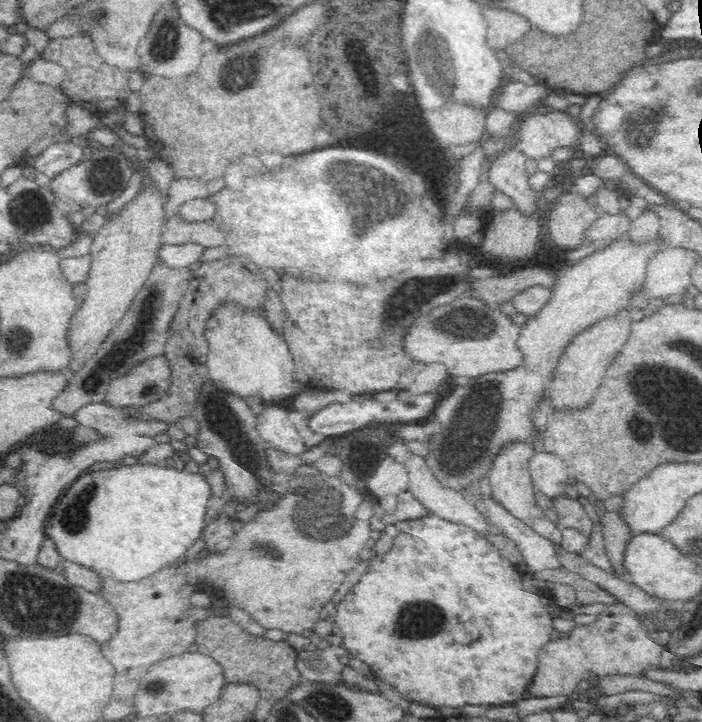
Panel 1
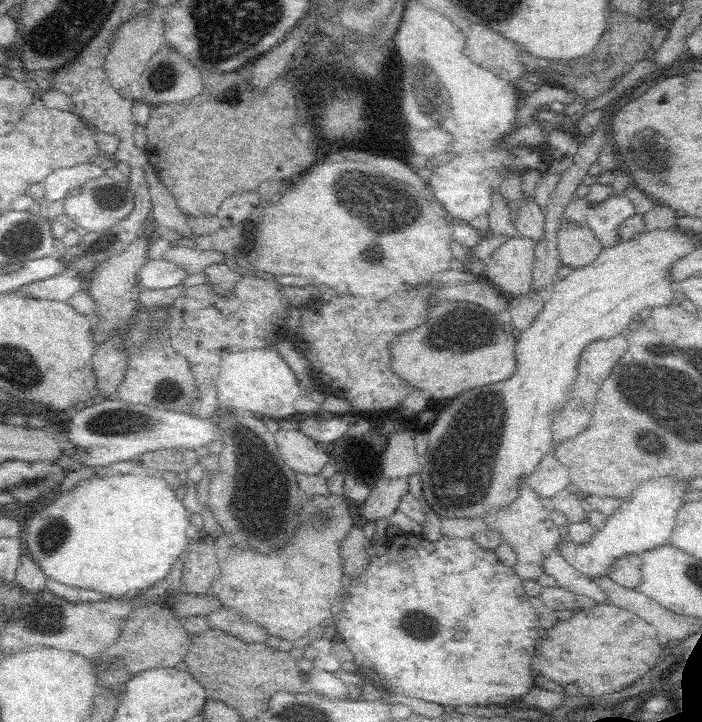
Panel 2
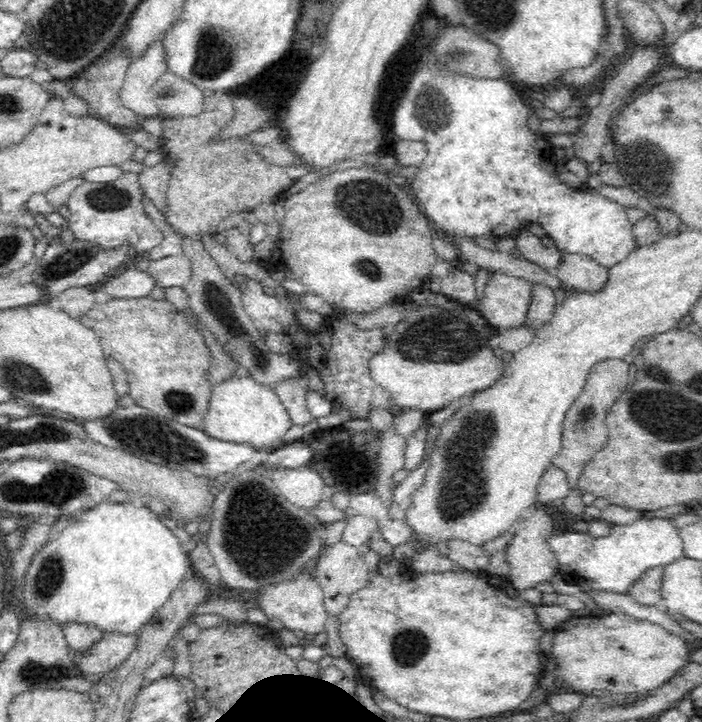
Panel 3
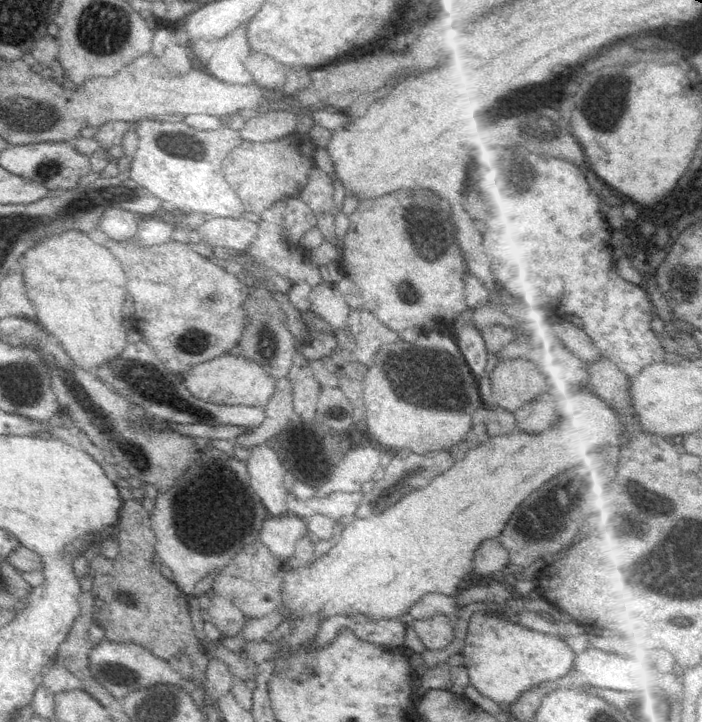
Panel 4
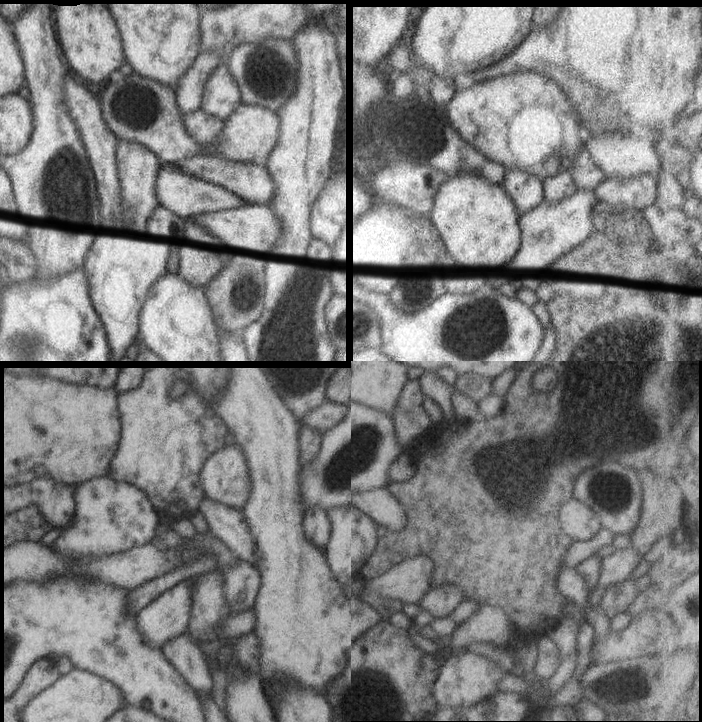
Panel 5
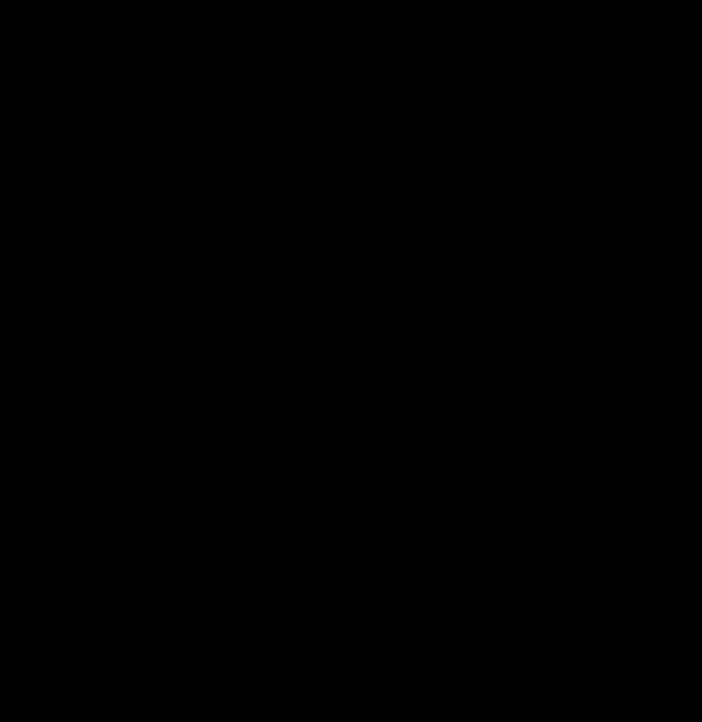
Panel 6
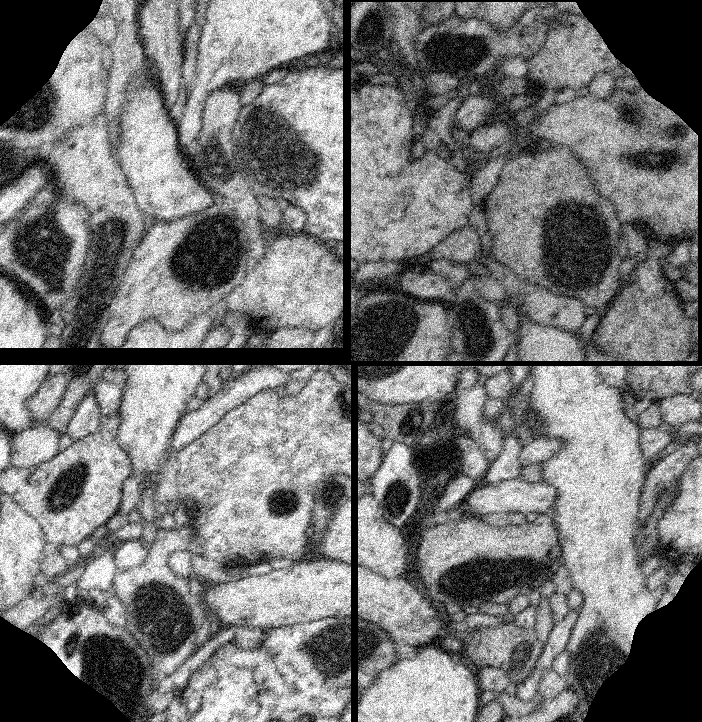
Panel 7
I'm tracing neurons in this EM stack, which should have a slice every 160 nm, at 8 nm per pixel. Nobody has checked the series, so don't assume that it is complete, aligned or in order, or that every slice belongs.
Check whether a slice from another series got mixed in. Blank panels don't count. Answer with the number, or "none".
5

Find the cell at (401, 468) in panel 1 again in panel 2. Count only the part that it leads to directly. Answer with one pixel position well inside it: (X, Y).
(384, 501)

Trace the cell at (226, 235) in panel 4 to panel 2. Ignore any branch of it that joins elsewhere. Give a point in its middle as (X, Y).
(195, 261)

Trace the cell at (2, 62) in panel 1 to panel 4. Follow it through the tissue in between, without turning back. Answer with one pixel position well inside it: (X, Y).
(99, 36)

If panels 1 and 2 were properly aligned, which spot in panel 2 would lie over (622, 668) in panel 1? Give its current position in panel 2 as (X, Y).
(611, 662)

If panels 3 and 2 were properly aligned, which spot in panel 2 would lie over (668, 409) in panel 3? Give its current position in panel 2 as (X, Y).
(665, 401)

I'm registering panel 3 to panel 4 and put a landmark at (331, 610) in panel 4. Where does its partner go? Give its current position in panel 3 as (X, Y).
(408, 593)

